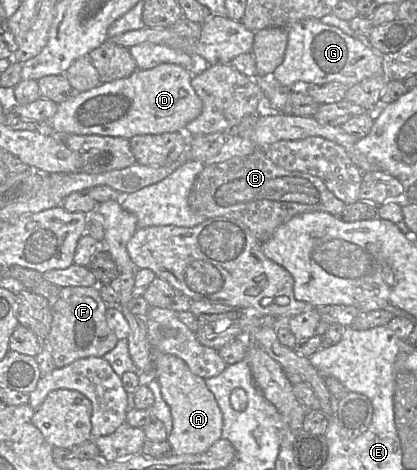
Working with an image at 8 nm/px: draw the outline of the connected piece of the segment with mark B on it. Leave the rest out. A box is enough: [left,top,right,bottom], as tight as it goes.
[188,149,346,242]

